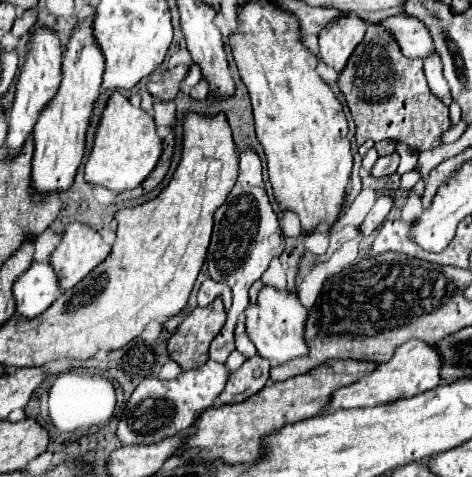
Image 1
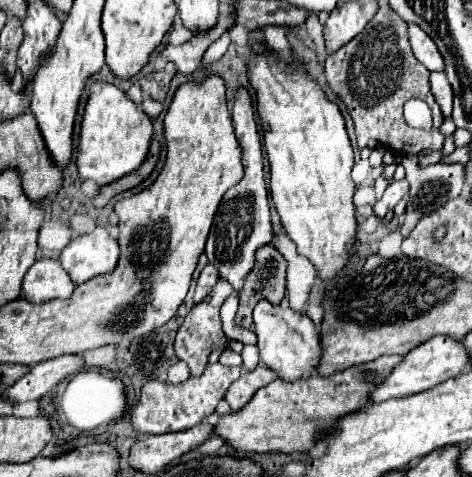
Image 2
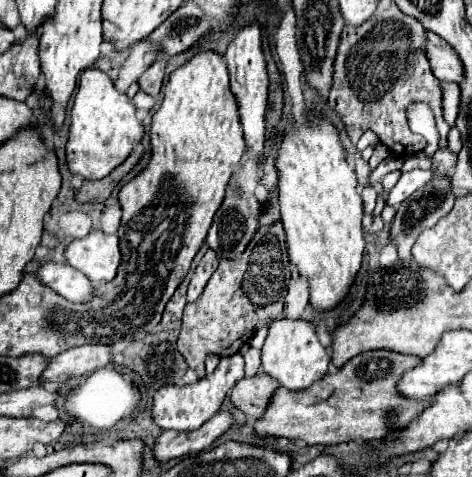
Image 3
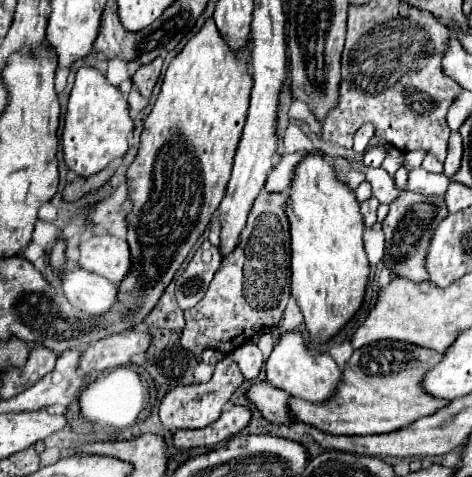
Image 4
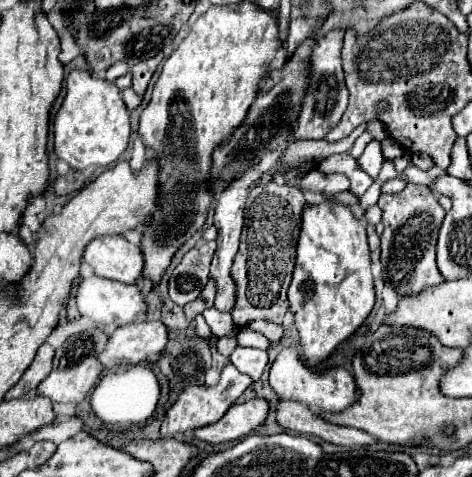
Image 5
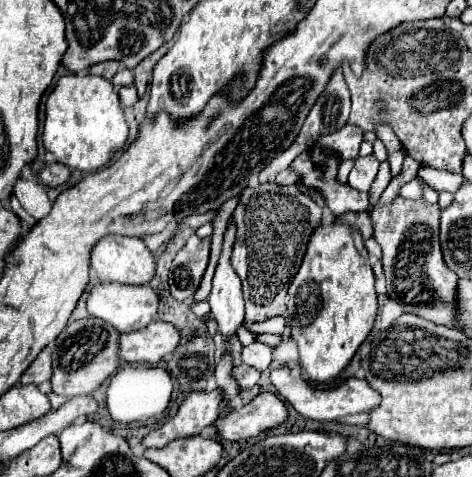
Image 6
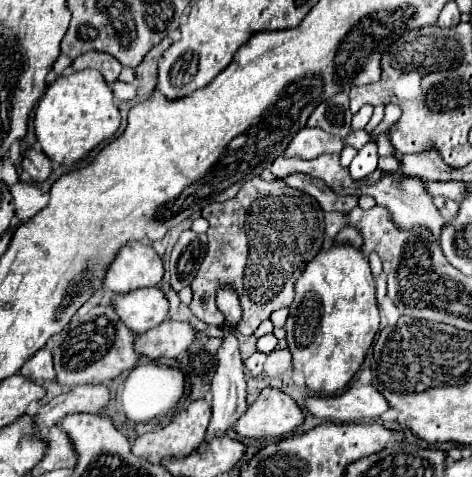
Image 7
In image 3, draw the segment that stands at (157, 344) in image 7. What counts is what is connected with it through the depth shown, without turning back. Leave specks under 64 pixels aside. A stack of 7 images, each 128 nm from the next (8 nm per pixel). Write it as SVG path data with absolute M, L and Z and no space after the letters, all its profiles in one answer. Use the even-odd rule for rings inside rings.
M86 344L86 346L78 346L78 348L70 348L58 356L54 356L42 378L46 382L58 384L64 382L68 378L76 378L76 376L86 376L98 368L104 368L112 364L112 348L106 344Z

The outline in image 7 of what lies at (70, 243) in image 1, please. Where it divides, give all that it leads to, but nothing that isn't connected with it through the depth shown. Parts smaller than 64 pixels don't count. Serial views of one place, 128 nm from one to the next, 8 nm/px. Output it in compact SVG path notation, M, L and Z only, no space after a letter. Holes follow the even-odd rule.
M130 242L110 264L104 286L118 294L128 294L136 288L156 286L162 276L164 266L156 250L150 244Z

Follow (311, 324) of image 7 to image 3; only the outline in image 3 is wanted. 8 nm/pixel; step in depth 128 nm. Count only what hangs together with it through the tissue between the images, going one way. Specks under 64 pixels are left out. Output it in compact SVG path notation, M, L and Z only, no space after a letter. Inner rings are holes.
M314 118L310 126L290 126L276 160L280 174L280 212L286 230L290 262L306 278L310 306L318 312L342 304L364 258L362 198L354 170L346 164L342 144L332 124Z

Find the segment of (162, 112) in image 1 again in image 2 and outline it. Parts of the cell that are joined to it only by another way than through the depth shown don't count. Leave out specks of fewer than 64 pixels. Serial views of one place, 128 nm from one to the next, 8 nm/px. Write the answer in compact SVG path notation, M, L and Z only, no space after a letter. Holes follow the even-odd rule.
M144 98L144 102L140 104L140 108L150 116L150 118L156 118L160 112L162 112L162 104L160 102L156 102L156 100L152 100L152 98Z

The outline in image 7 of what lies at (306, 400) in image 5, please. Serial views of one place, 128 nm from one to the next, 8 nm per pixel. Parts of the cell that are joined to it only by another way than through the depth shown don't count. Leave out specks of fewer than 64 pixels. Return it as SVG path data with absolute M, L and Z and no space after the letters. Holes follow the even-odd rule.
M354 382L346 392L338 396L308 398L306 406L314 416L338 422L378 418L390 408L386 398L374 386L362 382Z

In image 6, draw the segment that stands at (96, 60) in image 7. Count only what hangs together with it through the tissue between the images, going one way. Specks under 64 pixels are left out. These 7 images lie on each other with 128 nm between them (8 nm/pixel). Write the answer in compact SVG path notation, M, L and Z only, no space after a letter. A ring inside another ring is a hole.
M108 60L108 62L100 62L100 64L94 64L92 68L88 68L90 74L98 74L98 76L104 76L106 80L112 80L112 76L122 68L120 62L116 60Z

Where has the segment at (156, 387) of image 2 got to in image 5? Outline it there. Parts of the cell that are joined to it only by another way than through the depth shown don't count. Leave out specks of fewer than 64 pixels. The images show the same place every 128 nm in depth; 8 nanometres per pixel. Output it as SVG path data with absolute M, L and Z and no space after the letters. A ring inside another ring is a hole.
M228 364L222 370L222 378L216 386L188 386L176 400L176 404L166 412L166 422L160 426L160 436L162 438L172 438L176 434L184 434L188 430L196 430L200 426L212 424L220 420L226 410L236 402L238 396L244 394L244 390L252 384L250 376L244 376L240 370L236 370L232 364Z

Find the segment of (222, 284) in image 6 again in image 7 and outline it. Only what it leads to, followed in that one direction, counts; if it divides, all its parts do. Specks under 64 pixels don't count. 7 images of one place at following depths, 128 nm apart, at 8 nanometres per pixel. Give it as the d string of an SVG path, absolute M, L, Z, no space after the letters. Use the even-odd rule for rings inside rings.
M228 286L220 288L216 302L218 302L218 308L224 312L228 324L236 324L240 320L240 302L232 288L228 288ZM226 332L224 336L224 344L218 350L218 370L214 374L212 380L212 420L206 432L206 440L214 440L220 434L226 434L232 424L246 412L248 404L246 404L246 380L244 380L244 362L240 358L238 352L238 340L232 332Z

